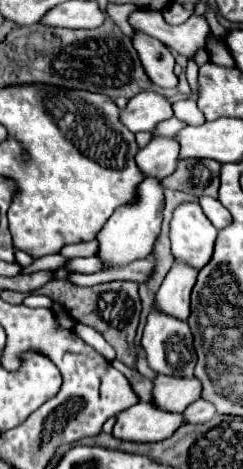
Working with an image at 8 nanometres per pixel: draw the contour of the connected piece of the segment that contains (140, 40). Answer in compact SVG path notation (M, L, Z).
M135 30L133 32L133 46L137 48L137 52L141 56L145 72L149 74L149 78L157 86L161 86L161 88L175 88L177 86L177 76L173 74L175 58L165 44Z

